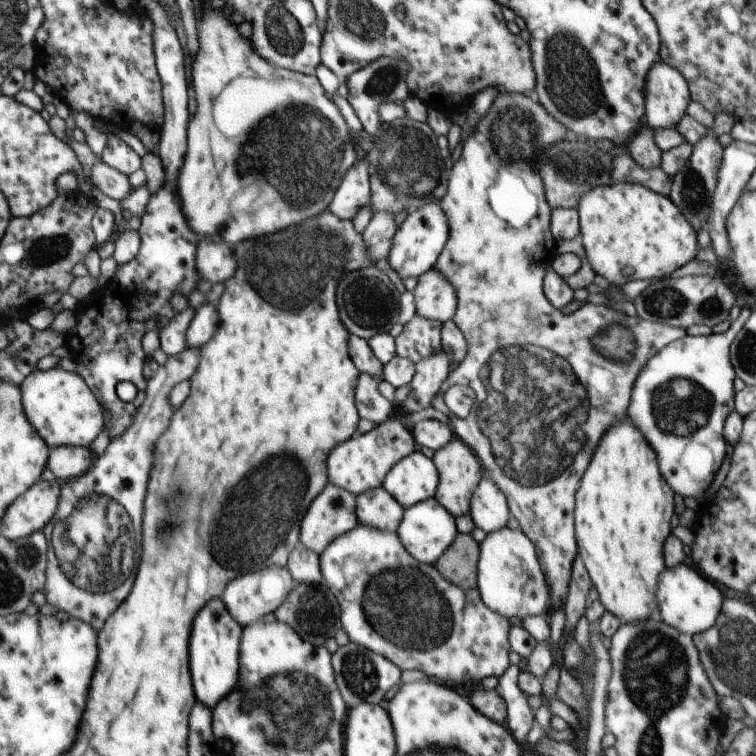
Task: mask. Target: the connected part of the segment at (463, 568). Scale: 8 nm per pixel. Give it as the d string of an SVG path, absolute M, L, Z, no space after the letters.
M458 533L453 543L435 562L437 572L448 582L459 586L462 590L477 588L477 562L479 561L479 542L469 533Z

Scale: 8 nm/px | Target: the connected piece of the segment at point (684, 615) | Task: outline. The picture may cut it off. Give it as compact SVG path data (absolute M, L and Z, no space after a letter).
M684 563L661 572L656 596L659 606L656 617L671 627L691 635L704 632L714 626L725 599L712 581L706 579L696 567L692 568Z

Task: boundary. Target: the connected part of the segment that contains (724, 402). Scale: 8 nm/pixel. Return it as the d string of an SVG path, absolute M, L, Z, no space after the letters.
M742 309L738 318L724 333L712 332L707 336L686 335L667 344L648 360L633 384L634 390L631 392L632 400L629 402L627 416L654 449L660 472L670 484L670 488L683 498L693 496L706 499L706 492L727 456L727 442L723 435L723 428L726 419L735 410L733 382L736 377L731 363L730 345L737 334L743 331L751 312L751 309Z

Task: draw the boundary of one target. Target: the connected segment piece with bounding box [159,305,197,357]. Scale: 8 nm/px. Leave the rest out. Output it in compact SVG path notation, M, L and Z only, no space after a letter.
M186 307L181 313L178 313L173 319L163 322L159 332L159 340L162 352L169 357L179 355L187 348L186 331L188 325L196 316L196 309Z

